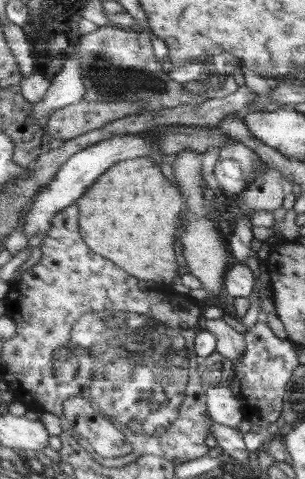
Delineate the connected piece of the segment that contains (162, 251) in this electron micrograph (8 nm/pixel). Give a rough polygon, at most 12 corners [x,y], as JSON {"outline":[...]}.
{"outline":[[150,157],[77,200],[92,252],[140,280],[176,278],[187,204]]}

